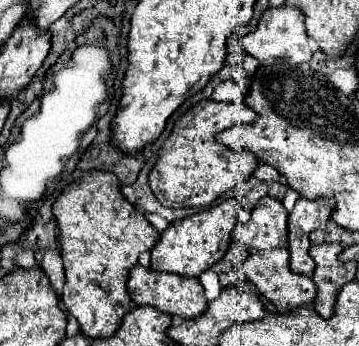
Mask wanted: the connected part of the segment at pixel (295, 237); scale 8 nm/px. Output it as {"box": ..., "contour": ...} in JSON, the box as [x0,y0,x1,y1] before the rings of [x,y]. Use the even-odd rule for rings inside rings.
{"box":[289,198,333,274],"contour":[[[299,198],[293,212],[289,214],[289,254],[291,254],[291,270],[295,274],[313,274],[315,262],[309,256],[309,234],[317,228],[325,228],[329,216],[333,212],[331,198],[307,200]]]}

